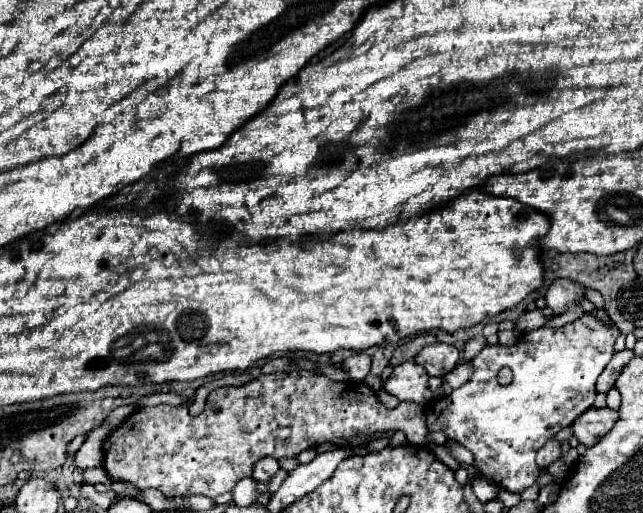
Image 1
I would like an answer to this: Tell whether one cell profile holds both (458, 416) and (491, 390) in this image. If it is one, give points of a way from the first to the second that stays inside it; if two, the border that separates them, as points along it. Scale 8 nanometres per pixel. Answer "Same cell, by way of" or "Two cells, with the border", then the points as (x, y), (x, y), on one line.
Same cell, by way of (475, 400)

